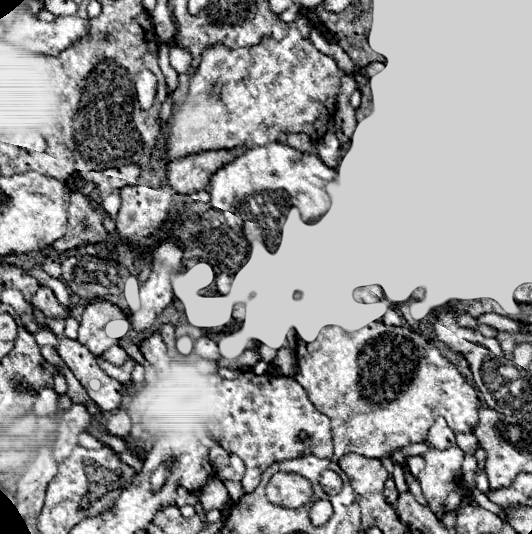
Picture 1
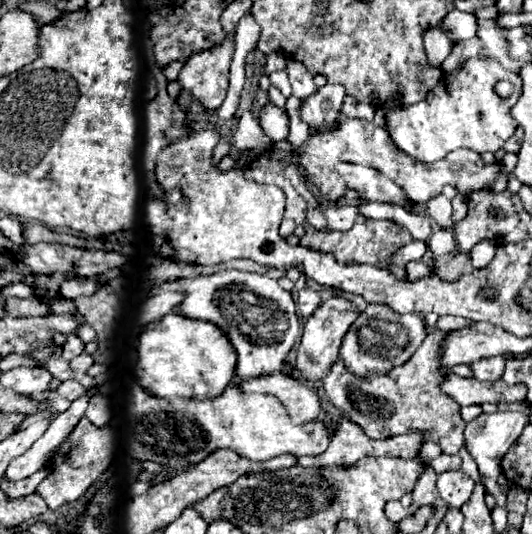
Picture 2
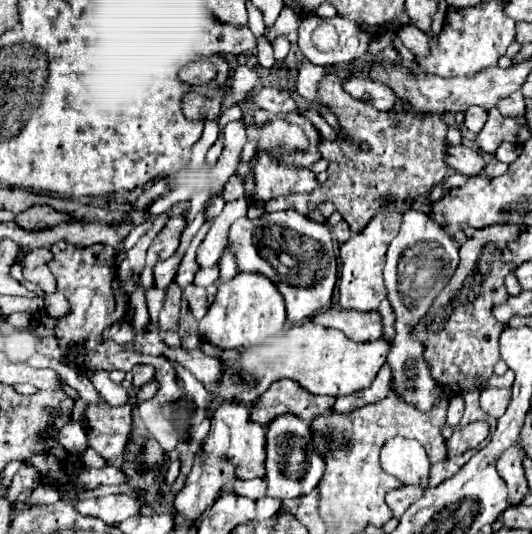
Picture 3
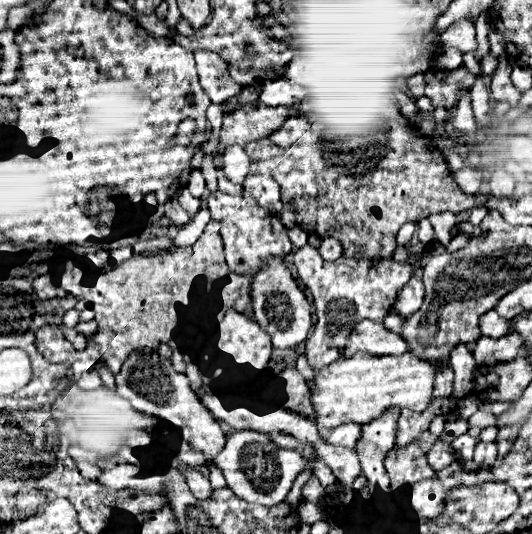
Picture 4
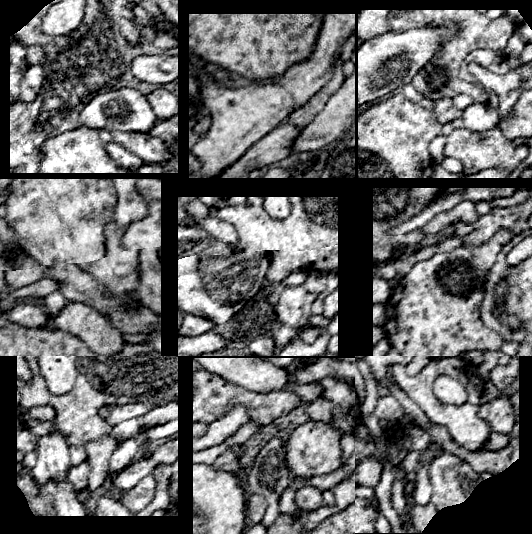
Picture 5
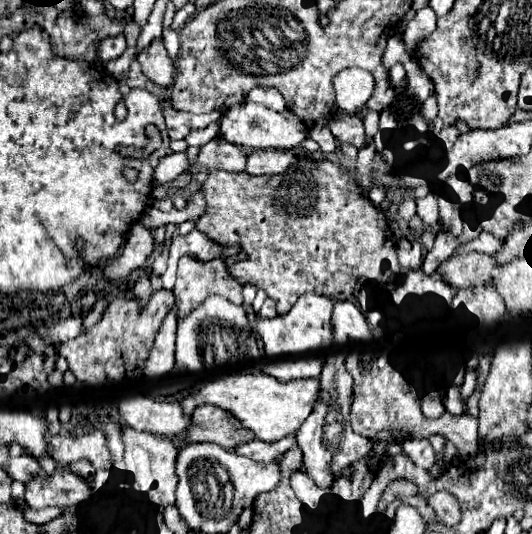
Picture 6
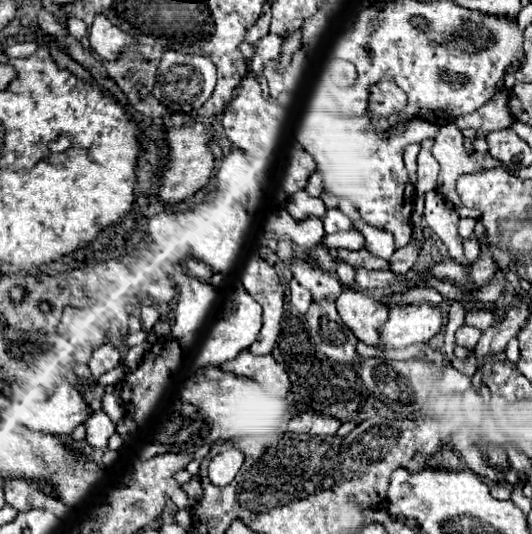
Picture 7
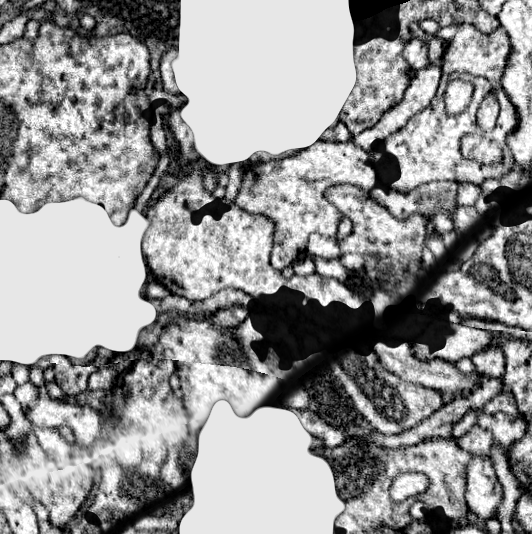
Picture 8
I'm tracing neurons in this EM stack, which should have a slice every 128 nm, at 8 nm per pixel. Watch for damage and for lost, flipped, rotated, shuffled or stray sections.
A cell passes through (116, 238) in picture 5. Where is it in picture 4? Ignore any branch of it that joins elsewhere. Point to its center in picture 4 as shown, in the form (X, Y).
(372, 338)

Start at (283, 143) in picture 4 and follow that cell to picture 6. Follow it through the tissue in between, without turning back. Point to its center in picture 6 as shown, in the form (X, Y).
(262, 163)

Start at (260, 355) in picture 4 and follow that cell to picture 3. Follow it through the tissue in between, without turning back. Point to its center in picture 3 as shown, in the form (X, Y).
(249, 310)

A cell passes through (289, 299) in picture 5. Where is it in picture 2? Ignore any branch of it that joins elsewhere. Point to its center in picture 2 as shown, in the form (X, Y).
(322, 334)

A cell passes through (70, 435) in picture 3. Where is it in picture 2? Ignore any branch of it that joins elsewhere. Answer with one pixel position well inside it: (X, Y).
(15, 490)

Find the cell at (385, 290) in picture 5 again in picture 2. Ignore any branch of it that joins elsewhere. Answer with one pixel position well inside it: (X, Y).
(382, 340)

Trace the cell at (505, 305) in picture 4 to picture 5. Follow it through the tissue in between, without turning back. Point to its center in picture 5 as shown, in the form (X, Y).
(314, 449)

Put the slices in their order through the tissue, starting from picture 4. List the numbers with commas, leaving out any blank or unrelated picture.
4, 6, 3, 2, 8, 7, 1, 5

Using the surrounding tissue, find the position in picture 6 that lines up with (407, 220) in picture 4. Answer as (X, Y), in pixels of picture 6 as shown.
(352, 279)

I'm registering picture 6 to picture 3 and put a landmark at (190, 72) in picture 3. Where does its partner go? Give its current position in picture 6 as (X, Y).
(118, 151)

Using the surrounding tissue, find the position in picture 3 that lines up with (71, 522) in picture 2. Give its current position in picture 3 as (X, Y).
(91, 486)

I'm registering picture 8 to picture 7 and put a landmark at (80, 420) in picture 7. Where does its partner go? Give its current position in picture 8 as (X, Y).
(52, 420)

